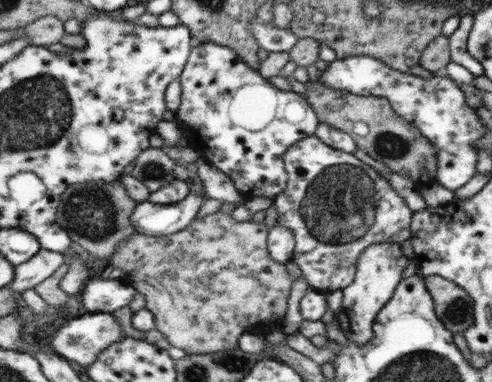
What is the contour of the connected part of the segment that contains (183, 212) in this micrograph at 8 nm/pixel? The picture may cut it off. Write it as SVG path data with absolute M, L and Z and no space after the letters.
M202 182L192 186L188 196L174 205L159 205L146 201L131 212L136 233L149 237L163 237L184 230L196 218L206 201Z

